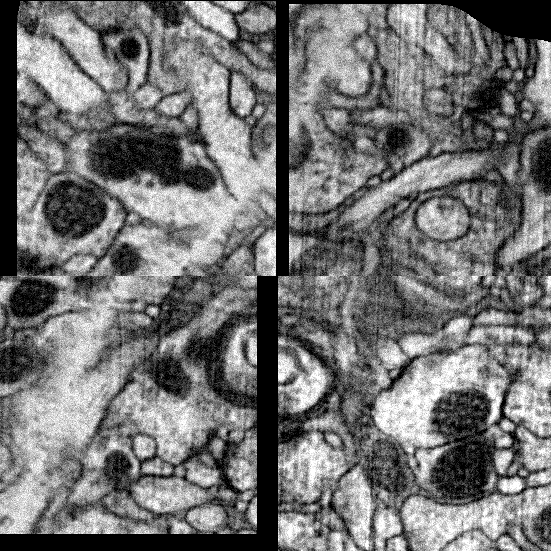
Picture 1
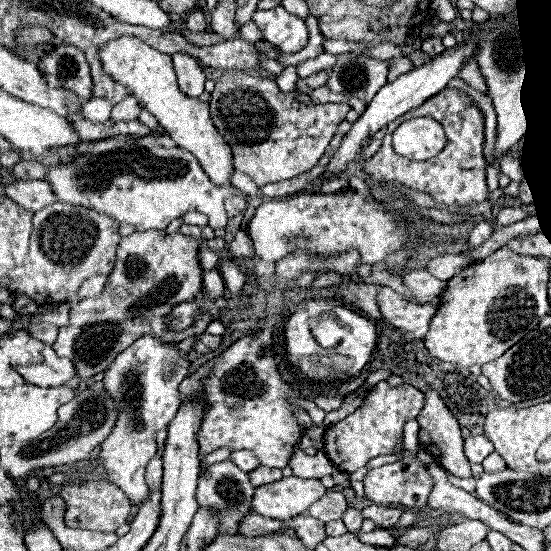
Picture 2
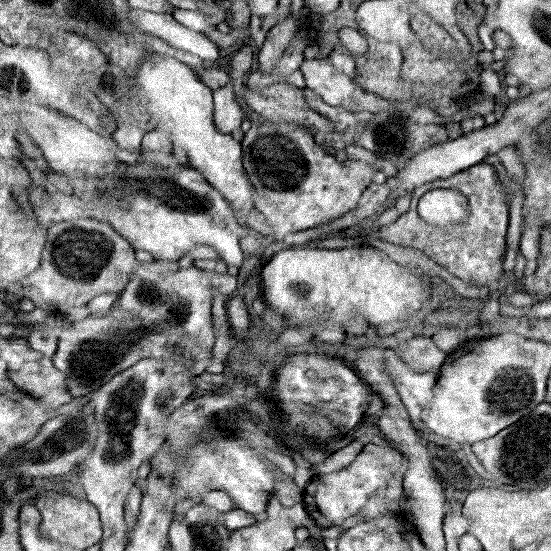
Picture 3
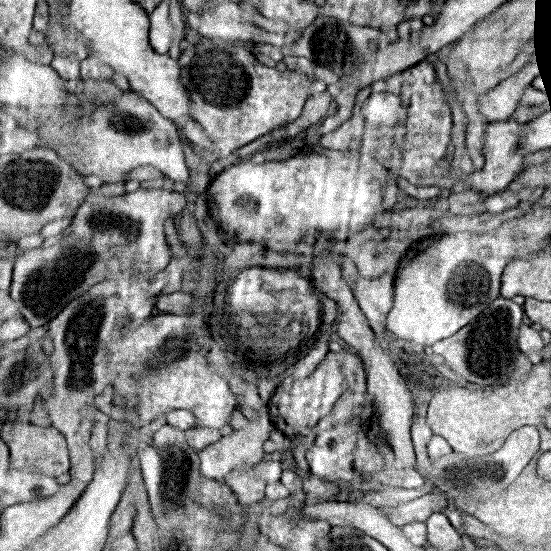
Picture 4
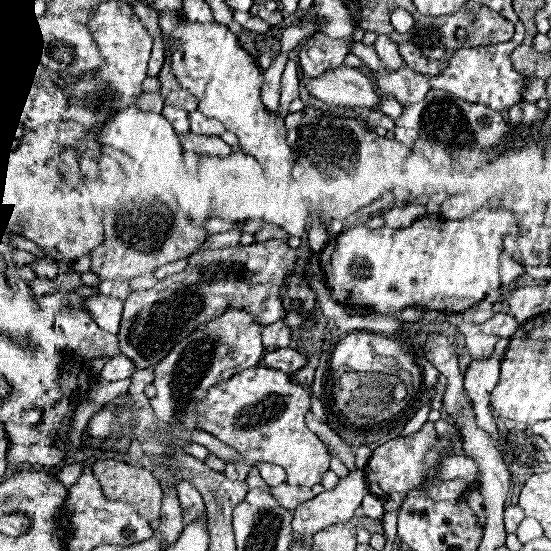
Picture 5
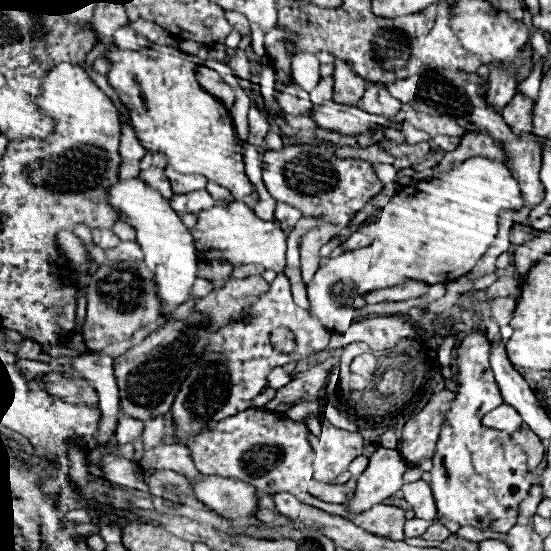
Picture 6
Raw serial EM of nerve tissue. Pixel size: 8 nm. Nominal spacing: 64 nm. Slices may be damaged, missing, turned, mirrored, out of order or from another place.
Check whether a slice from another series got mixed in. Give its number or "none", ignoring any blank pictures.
none

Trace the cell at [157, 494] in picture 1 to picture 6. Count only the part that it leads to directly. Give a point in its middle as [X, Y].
[384, 478]

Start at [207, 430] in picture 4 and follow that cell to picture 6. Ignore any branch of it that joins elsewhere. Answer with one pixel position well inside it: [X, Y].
[331, 494]

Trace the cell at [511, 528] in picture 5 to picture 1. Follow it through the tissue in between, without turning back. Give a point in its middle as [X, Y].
[387, 522]

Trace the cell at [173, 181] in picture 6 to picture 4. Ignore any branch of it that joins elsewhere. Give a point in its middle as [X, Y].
[91, 70]

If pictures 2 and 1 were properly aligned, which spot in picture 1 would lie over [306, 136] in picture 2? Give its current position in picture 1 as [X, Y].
[335, 179]

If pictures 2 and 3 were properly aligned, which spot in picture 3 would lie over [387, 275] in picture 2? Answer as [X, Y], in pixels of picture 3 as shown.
[393, 339]

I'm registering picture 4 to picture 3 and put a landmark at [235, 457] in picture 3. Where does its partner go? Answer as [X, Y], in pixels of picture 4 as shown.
[197, 375]

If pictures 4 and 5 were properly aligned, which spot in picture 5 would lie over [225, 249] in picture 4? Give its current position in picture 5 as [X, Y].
[335, 309]

